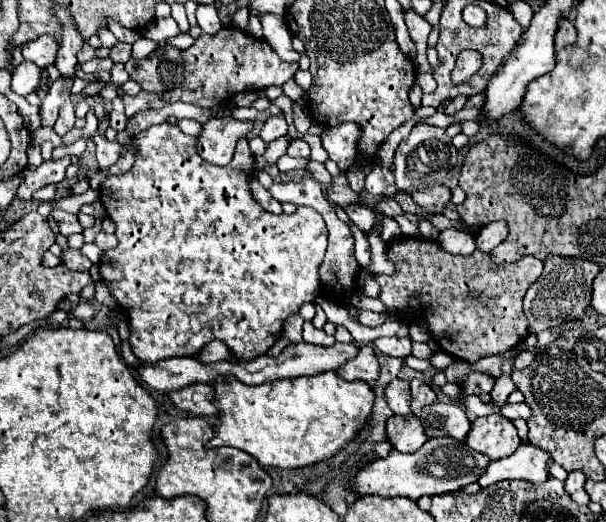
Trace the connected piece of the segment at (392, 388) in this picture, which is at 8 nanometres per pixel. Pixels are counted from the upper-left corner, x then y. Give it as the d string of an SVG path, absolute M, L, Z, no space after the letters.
M393 379L387 387L385 387L385 399L387 405L391 407L393 413L399 415L409 415L411 413L411 393L409 393L409 383L403 379Z

